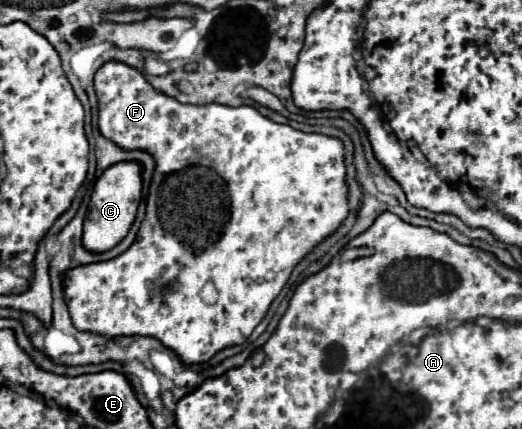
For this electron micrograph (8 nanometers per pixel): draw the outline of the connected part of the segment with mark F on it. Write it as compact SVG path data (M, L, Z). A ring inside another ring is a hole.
M105 62L97 74L95 74L95 92L99 98L99 120L101 120L101 134L109 140L113 140L119 148L125 150L147 150L155 156L155 178L152 179L148 200L151 204L146 204L147 212L157 212L157 204L171 204L171 210L163 210L163 220L159 220L159 214L155 218L155 214L147 214L147 226L143 226L139 230L139 234L131 244L129 250L125 250L121 256L107 260L107 262L93 262L93 264L83 264L83 266L75 266L63 272L63 300L69 308L71 320L75 324L77 330L85 330L85 332L97 332L109 338L115 336L123 336L123 334L141 334L141 336L155 336L163 342L163 346L171 348L177 356L181 356L181 362L185 364L201 364L207 362L211 358L211 354L233 346L233 344L241 344L245 342L253 328L263 320L269 304L277 298L277 294L281 292L281 288L285 286L285 282L289 280L293 268L297 266L297 262L309 254L325 236L329 236L331 232L337 230L337 226L347 218L349 212L349 204L347 204L347 186L345 186L345 164L343 164L343 144L337 138L331 136L323 136L323 134L305 134L299 132L291 126L285 124L275 124L269 118L261 116L259 110L255 110L253 106L239 106L239 108L231 108L231 106L223 106L223 104L211 104L211 106L191 106L191 104L181 104L175 98L157 92L143 76L143 72L139 72L137 68L123 64L123 62ZM207 282L213 282L215 290L217 290L217 300L213 304L207 304L201 298L201 290Z

